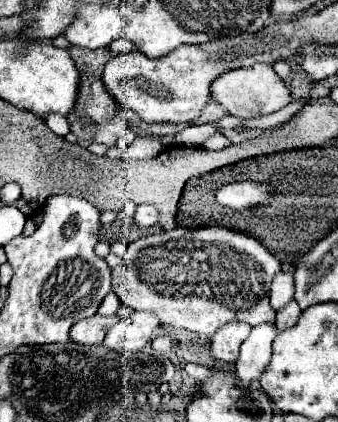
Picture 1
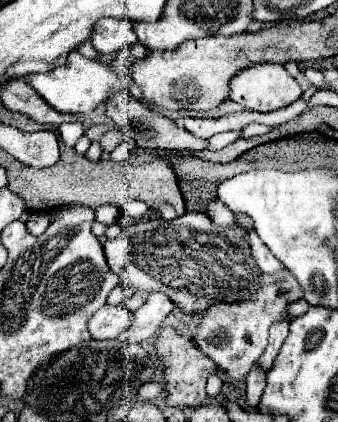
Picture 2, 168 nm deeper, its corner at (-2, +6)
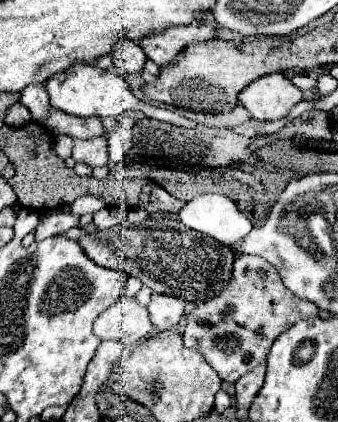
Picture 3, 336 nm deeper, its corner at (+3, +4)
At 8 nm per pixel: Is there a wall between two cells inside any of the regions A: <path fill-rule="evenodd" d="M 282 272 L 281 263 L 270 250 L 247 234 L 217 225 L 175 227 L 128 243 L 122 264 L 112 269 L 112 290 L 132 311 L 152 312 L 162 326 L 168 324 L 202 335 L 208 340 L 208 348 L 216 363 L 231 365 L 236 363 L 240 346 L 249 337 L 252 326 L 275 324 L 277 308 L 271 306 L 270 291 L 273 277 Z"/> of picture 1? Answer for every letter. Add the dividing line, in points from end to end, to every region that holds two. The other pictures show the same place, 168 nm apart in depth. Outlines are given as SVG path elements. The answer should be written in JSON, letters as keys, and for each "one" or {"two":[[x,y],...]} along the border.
{"A":{"two":[[251,327],[245,321],[228,321],[208,341]]}}

